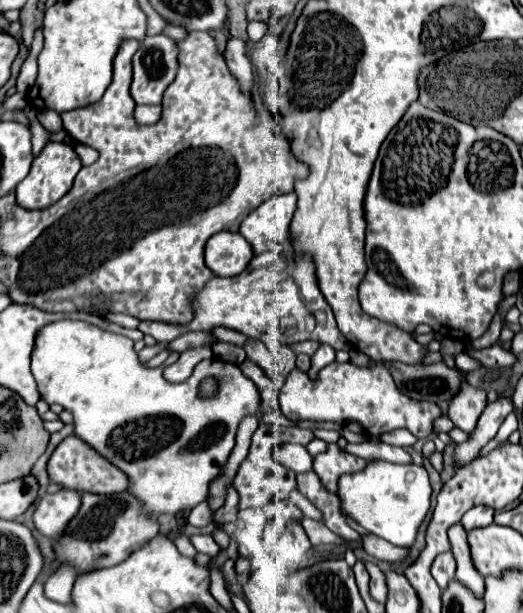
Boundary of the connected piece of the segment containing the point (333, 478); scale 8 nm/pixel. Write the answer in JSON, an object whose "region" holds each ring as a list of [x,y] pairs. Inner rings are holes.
{"region":[[[330,443],[328,449],[314,457],[314,471],[322,479],[322,485],[336,493],[338,489],[338,477],[344,473],[362,471],[366,467],[366,459],[360,459],[356,455],[350,455],[338,447],[338,443]]]}

